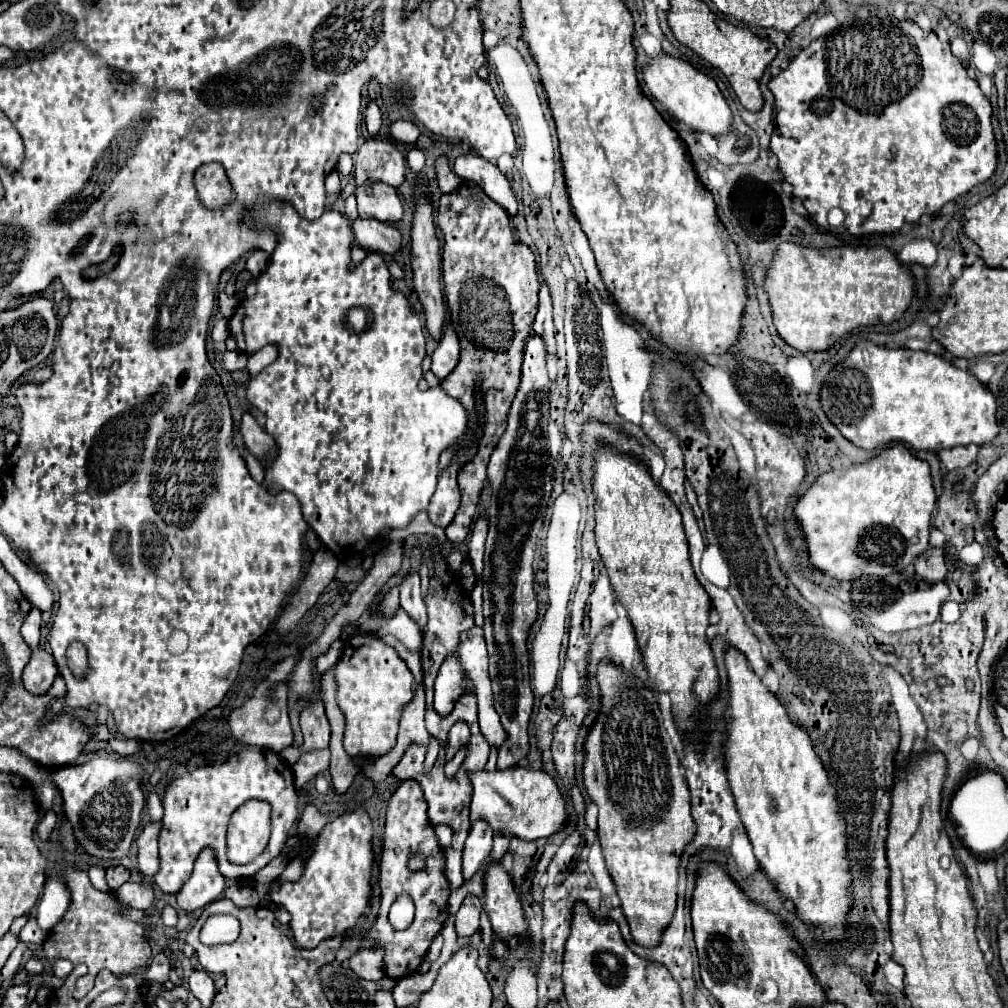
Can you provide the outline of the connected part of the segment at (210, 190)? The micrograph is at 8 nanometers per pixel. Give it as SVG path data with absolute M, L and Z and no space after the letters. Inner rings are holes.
M203 164L195 174L195 188L201 204L209 210L229 206L233 200L233 186L221 164Z

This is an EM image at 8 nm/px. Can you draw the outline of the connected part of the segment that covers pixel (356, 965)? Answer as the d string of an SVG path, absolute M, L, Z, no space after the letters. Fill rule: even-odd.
M363 948L363 950L355 952L347 960L347 964L363 980L375 980L377 982L377 980L383 978L383 968L381 968L383 960L381 960L381 954L383 952L379 952L379 948Z

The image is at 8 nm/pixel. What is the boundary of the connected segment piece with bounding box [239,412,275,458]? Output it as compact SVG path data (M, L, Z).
M245 412L243 418L241 418L239 434L243 436L245 446L249 448L249 452L255 454L257 458L275 450L275 442L271 440L271 436L265 434L265 430L257 424L257 420L249 412Z

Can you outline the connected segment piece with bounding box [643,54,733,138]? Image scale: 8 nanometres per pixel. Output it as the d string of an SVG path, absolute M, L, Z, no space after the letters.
M661 56L653 58L645 68L643 68L643 78L651 94L671 112L677 116L679 122L683 122L687 128L695 132L707 132L711 136L725 136L733 132L733 116L731 108L721 94L719 86L715 80L699 70L695 70L691 64L673 58L673 56Z

